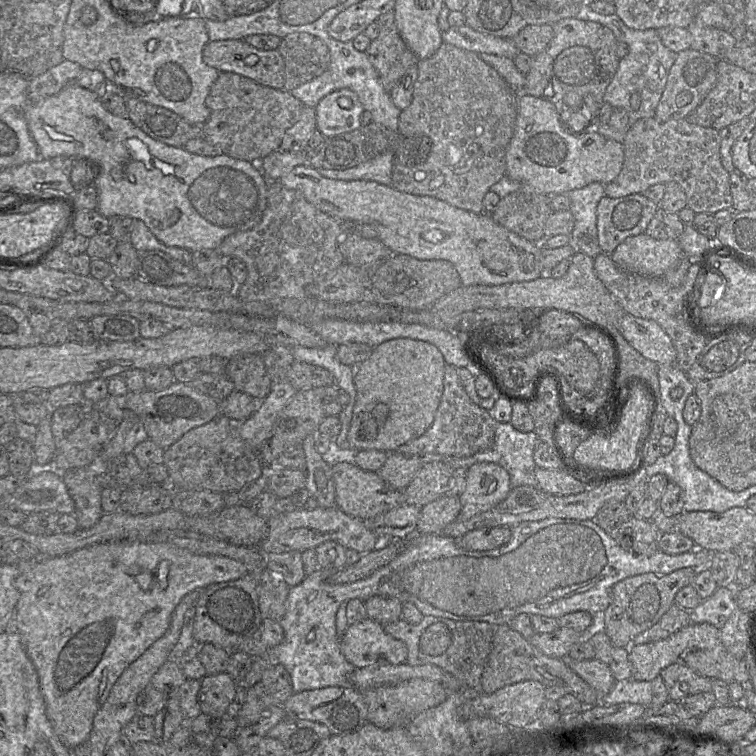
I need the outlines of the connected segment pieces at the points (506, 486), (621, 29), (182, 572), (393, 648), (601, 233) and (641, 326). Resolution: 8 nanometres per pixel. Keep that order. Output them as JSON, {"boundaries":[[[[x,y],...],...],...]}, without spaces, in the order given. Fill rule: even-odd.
{"boundaries":[[[[483,462],[467,470],[466,483],[459,495],[459,520],[469,520],[502,502],[511,490],[509,473],[500,465]]],[[[589,3],[581,5],[576,19],[599,23],[609,28],[618,42],[624,42],[628,45],[629,52],[624,58],[620,59],[618,69],[605,91],[604,102],[609,103],[613,108],[625,109],[630,118],[630,126],[640,119],[655,117],[656,108],[665,90],[670,69],[678,53],[671,51],[662,43],[656,30],[630,29],[616,14],[598,14],[590,8]],[[636,91],[641,98],[641,105],[638,110],[632,110],[630,97]]],[[[127,539],[89,545],[60,556],[37,556],[30,560],[19,560],[16,566],[19,574],[15,579],[15,586],[20,597],[15,608],[13,626],[10,629],[16,630],[22,638],[27,656],[38,674],[48,720],[59,740],[70,750],[83,744],[89,738],[93,719],[106,701],[116,680],[129,664],[165,634],[170,626],[173,611],[186,594],[194,590],[201,590],[212,583],[236,580],[248,573],[246,566],[234,558],[220,555],[197,555],[169,543]]],[[[366,617],[347,627],[341,639],[341,651],[356,668],[363,668],[385,659],[392,664],[405,663],[406,644],[389,635],[384,625]]],[[[631,194],[621,198],[604,196],[597,206],[598,243],[603,253],[611,255],[626,238],[645,233],[659,205],[643,194]]],[[[625,313],[620,322],[620,334],[643,357],[658,365],[675,365],[676,349],[657,322]]]]}

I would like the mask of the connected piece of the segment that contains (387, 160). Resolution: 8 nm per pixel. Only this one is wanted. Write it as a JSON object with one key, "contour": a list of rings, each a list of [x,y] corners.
{"contour":[[[386,151],[374,159],[358,166],[334,170],[316,169],[322,176],[335,180],[371,180],[384,185],[391,185],[394,152]]]}

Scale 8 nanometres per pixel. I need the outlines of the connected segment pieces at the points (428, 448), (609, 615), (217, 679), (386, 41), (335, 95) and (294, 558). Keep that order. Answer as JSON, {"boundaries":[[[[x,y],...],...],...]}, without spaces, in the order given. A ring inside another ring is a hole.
{"boundaries":[[[[446,364],[443,395],[433,424],[420,437],[396,451],[406,456],[423,456],[428,453],[452,457],[468,457],[492,447],[495,442],[496,421],[490,412],[475,404],[467,395],[457,368]]],[[[682,568],[667,575],[659,576],[649,572],[627,577],[617,582],[611,589],[611,603],[604,611],[603,630],[611,640],[613,646],[629,648],[633,639],[643,631],[656,624],[675,602],[675,596],[682,588],[692,585],[698,570]]],[[[225,671],[206,675],[201,679],[198,703],[201,713],[213,718],[226,716],[228,706],[233,701],[237,682]]],[[[394,11],[382,14],[375,22],[379,26],[379,35],[370,42],[365,53],[376,69],[382,86],[390,93],[406,71],[415,66],[419,59],[400,36]]],[[[335,90],[323,97],[315,107],[317,129],[325,138],[354,131],[362,126],[361,115],[364,110],[353,90]],[[341,97],[348,97],[351,100],[350,108],[339,106],[338,100]]],[[[299,551],[267,554],[266,570],[289,587],[297,586],[306,577],[302,552]]]]}

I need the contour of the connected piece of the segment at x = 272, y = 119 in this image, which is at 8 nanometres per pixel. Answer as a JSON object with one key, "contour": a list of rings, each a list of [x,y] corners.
{"contour":[[[231,72],[219,73],[210,88],[205,104],[210,110],[210,116],[202,125],[202,136],[223,154],[252,163],[259,163],[271,152],[279,150],[285,132],[298,121],[304,107],[299,99],[284,89],[267,87]]]}

